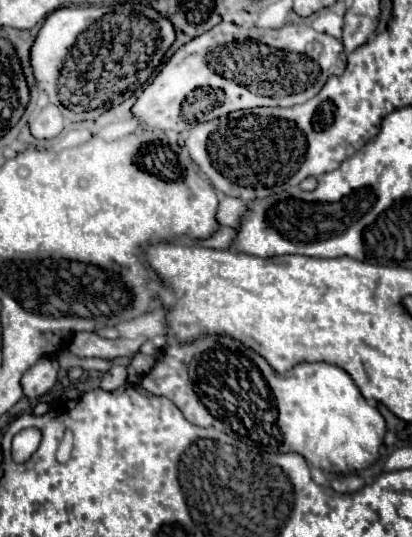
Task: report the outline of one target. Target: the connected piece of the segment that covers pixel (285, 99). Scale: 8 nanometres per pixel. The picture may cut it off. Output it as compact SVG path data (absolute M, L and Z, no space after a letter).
M222 21L214 29L182 45L154 75L152 83L142 91L130 113L140 119L146 129L180 131L180 123L192 127L192 123L214 121L238 109L304 103L324 87L328 77L342 75L346 69L344 65L344 45L326 33L314 31L310 25L286 25L282 29L268 29L262 35L262 31L252 33L250 29L246 31L234 23Z

